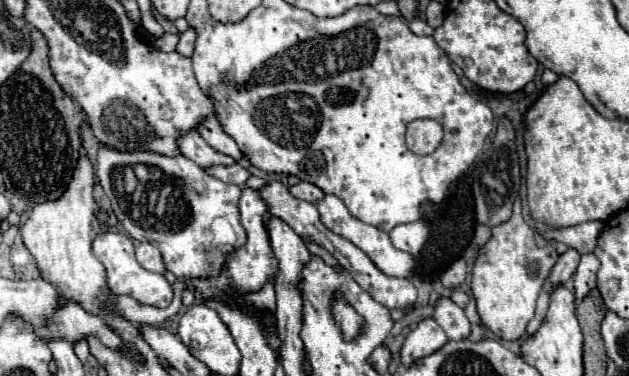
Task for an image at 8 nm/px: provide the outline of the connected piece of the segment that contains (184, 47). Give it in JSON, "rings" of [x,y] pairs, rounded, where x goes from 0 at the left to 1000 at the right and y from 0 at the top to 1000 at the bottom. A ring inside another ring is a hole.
{"rings":[[[297,77],[294,88],[288,88],[288,93],[297,93],[297,98],[288,98],[285,104],[285,120],[281,120],[281,136],[288,141],[288,146],[297,146],[297,152],[304,152],[307,146],[307,114],[310,114],[310,104],[313,104],[313,88],[310,88],[310,77]]]}

